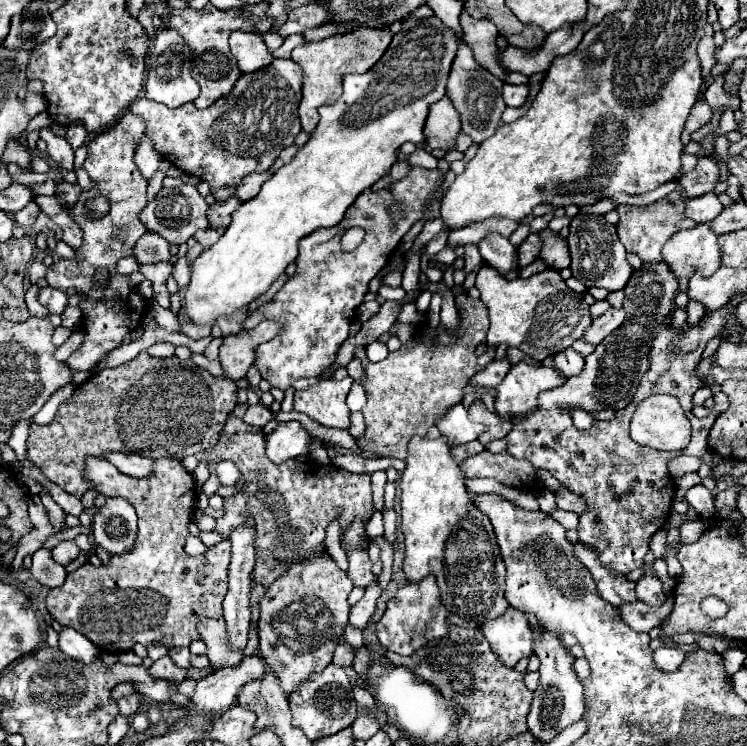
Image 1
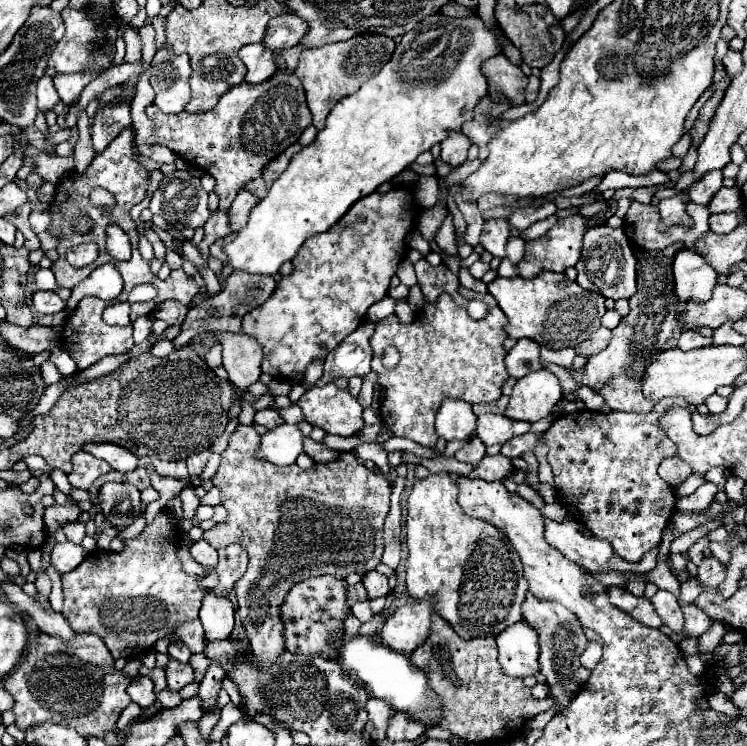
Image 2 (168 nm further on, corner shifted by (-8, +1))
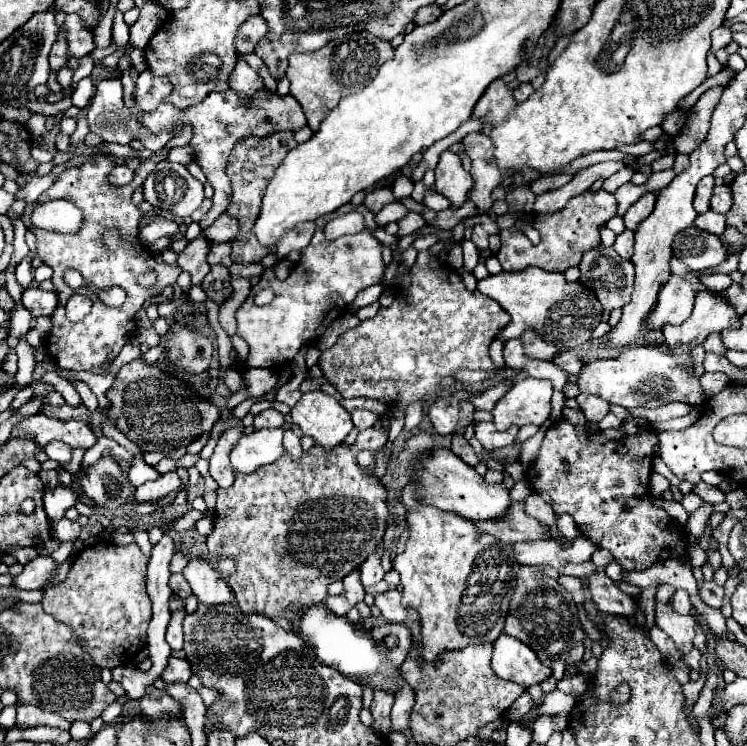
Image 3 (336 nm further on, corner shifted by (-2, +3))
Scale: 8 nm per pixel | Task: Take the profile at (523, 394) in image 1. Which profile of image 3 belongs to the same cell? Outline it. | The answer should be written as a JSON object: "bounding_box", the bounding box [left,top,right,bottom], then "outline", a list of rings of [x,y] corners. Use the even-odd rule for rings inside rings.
{"bounding_box":[492,379,552,431],"outline":[[[542,379],[518,381],[492,409],[494,425],[506,431],[510,425],[542,425],[550,417],[552,383]]]}

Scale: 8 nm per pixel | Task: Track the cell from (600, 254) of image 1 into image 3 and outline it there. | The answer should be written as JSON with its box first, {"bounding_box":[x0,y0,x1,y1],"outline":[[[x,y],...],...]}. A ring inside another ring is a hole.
{"bounding_box":[580,245,634,309],"outline":[[[598,245],[584,253],[580,271],[580,283],[596,293],[604,309],[620,309],[630,301],[634,265],[632,261],[624,261],[614,247]]]}

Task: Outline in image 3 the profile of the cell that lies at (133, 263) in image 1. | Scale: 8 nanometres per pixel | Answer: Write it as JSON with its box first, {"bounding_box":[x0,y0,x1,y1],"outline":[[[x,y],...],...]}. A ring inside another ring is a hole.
{"bounding_box":[140,219,178,245],"outline":[[[160,219],[160,221],[154,221],[150,225],[146,225],[142,231],[140,231],[140,241],[144,245],[160,239],[160,237],[168,237],[168,235],[174,235],[178,233],[178,223],[176,221],[168,221],[168,219]]]}

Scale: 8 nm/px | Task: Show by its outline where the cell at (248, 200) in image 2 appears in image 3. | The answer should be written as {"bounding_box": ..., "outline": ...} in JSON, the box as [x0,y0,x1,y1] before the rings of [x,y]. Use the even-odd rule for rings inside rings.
{"bounding_box":[202,215,238,245],"outline":[[[220,215],[214,225],[210,225],[208,229],[202,231],[202,235],[206,239],[210,239],[210,245],[214,243],[226,243],[226,241],[232,241],[238,233],[238,221],[230,215]]]}

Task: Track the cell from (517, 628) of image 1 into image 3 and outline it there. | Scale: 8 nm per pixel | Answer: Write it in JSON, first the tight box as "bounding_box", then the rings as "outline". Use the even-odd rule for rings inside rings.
{"bounding_box":[492,633,552,689],"outline":[[[502,633],[494,641],[494,655],[492,655],[492,671],[506,681],[518,683],[524,689],[532,685],[540,685],[552,675],[552,669],[542,665],[538,655],[524,645],[522,641]]]}

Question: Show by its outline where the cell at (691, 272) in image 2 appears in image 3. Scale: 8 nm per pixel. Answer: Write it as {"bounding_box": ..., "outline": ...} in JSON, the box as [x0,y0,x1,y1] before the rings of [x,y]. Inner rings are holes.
{"bounding_box":[646,275,694,331],"outline":[[[678,275],[662,287],[654,309],[646,321],[646,327],[656,331],[664,325],[682,325],[694,309],[694,285]]]}

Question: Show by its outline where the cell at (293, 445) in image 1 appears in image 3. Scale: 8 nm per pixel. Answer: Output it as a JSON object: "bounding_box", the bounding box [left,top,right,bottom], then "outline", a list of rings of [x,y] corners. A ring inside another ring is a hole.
{"bounding_box":[230,429,282,473],"outline":[[[260,429],[242,435],[230,451],[230,465],[238,473],[254,473],[262,465],[274,463],[282,453],[282,429]]]}

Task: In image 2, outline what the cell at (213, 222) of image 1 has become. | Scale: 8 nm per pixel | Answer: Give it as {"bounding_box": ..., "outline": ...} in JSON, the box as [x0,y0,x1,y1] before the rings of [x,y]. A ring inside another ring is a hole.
{"bounding_box":[198,211,232,259],"outline":[[[214,211],[212,215],[210,215],[210,219],[208,219],[208,223],[204,225],[204,239],[202,239],[202,243],[198,245],[198,251],[202,253],[202,257],[204,259],[208,259],[208,247],[216,241],[216,239],[220,239],[220,237],[226,237],[226,235],[230,235],[232,231],[230,231],[230,223],[228,223],[228,211]]]}

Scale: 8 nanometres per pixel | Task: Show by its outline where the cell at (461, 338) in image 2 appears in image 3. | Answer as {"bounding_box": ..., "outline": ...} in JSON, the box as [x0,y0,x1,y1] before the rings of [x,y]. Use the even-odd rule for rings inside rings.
{"bounding_box":[318,249,510,407],"outline":[[[430,249],[420,251],[414,267],[410,269],[410,283],[396,291],[396,299],[390,307],[382,307],[372,319],[358,323],[354,329],[348,329],[332,349],[322,351],[318,365],[328,379],[336,387],[342,397],[372,397],[384,401],[388,405],[396,403],[408,407],[420,399],[434,399],[444,389],[440,381],[444,377],[454,377],[454,369],[492,369],[492,359],[488,355],[488,345],[496,337],[496,333],[510,321],[510,315],[490,297],[468,291],[462,283],[462,275],[442,263]]]}

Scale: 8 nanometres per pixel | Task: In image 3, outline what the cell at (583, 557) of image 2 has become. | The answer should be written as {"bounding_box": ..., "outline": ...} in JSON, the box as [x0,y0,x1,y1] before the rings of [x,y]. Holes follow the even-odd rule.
{"bounding_box":[472,501,542,545],"outline":[[[512,501],[506,517],[498,519],[498,521],[482,521],[482,523],[472,521],[472,523],[480,533],[492,535],[506,545],[516,543],[516,541],[540,539],[540,533],[542,533],[540,521],[526,515],[524,501]]]}

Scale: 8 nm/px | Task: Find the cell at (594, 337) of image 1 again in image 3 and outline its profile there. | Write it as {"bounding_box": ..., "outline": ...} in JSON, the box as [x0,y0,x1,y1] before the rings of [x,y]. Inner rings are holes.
{"bounding_box":[552,351,582,375],"outline":[[[564,351],[564,353],[556,355],[552,363],[556,367],[564,369],[568,375],[578,375],[580,373],[580,367],[582,367],[582,359],[574,351]]]}

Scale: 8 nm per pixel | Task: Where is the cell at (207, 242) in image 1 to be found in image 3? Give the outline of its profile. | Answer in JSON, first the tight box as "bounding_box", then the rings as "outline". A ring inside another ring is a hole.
{"bounding_box":[208,243,232,267],"outline":[[[216,243],[216,245],[212,245],[210,247],[210,253],[208,253],[208,263],[210,265],[230,267],[232,265],[230,251],[232,251],[232,245],[230,243]]]}

